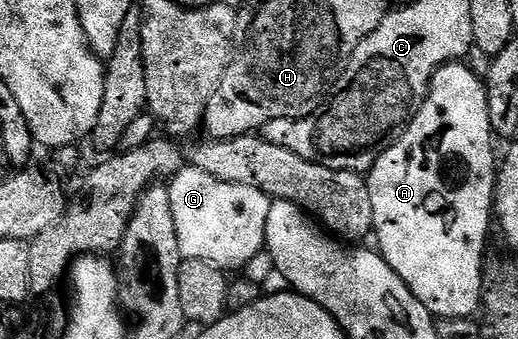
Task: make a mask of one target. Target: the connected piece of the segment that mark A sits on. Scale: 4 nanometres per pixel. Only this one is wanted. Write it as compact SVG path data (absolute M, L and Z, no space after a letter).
M450 63L441 66L433 76L433 82L429 85L429 95L425 98L423 107L413 117L413 121L405 129L404 135L393 144L390 149L382 153L381 158L375 162L373 168L367 174L369 194L371 195L371 207L373 208L373 233L377 237L376 248L379 250L385 262L390 265L407 283L407 287L427 307L434 318L443 317L473 317L481 309L481 295L483 292L483 266L486 264L485 240L491 233L491 218L493 215L493 188L497 182L498 154L493 154L493 141L495 134L491 127L491 119L487 115L487 95L485 83L480 76L477 77L465 66L465 63Z

